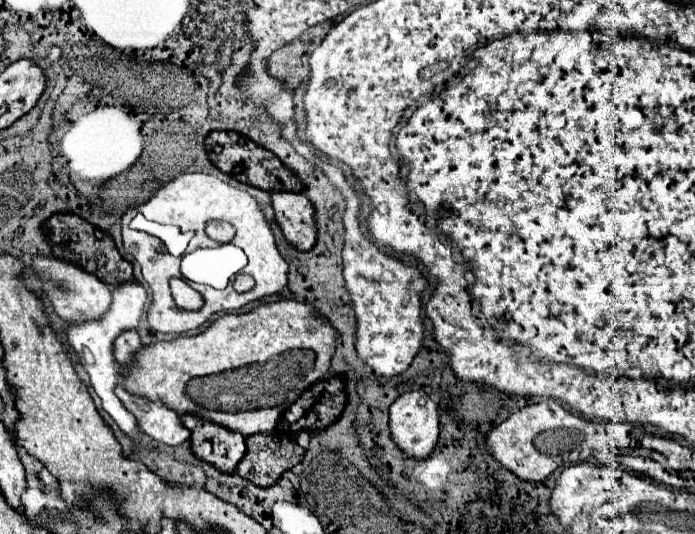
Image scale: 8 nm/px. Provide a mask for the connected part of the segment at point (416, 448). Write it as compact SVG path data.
M410 391L400 395L390 405L390 437L396 447L410 459L426 459L438 443L438 405L422 391Z

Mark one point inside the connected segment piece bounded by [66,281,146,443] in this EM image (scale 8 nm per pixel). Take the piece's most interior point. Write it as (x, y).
(92, 340)

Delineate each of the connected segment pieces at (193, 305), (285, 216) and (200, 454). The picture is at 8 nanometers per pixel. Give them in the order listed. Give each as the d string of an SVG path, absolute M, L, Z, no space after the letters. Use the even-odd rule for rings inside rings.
M172 277L170 289L172 289L172 297L178 307L188 309L188 311L196 311L202 307L202 295L194 291L182 277Z
M274 191L270 193L276 223L280 225L286 241L298 251L310 251L316 243L314 207L304 193Z
M184 415L182 423L190 431L190 449L194 457L214 465L222 473L234 473L238 461L246 453L244 435L210 421L202 421L194 415Z

